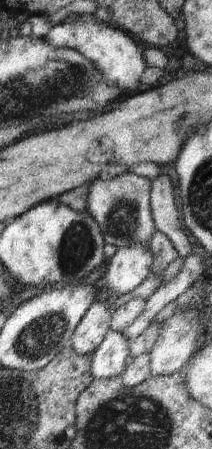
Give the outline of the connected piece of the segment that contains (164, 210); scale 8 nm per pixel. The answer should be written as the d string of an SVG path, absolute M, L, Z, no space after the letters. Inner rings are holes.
M160 174L153 179L149 200L155 229L161 231L172 242L180 257L184 259L196 250L180 220L181 215L174 197L174 186L167 174Z

